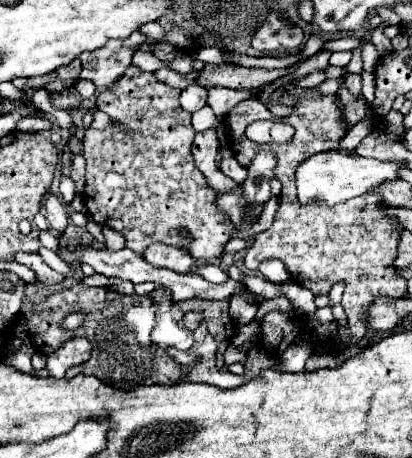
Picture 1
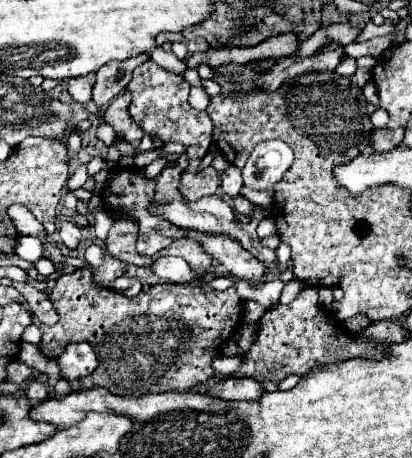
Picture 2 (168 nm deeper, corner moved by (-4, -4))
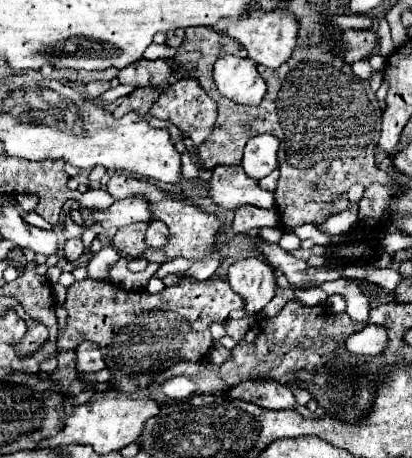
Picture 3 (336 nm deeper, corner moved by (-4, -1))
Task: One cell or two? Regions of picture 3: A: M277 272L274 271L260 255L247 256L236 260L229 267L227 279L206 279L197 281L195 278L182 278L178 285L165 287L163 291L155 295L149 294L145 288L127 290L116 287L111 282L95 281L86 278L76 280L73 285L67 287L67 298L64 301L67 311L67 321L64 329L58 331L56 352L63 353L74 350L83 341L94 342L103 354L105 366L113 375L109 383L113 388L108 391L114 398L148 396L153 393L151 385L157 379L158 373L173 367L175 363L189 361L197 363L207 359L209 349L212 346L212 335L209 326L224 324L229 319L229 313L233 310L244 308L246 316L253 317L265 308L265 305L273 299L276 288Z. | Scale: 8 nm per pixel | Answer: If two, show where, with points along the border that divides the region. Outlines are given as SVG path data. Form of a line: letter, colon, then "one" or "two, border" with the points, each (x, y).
A: two, border (226, 279), (228, 284), (243, 298), (244, 307)

